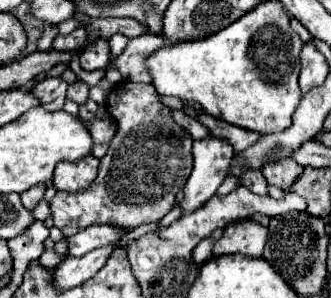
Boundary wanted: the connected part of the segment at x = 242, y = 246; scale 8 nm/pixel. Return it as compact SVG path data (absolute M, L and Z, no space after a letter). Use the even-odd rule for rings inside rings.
M242 221L228 225L224 229L224 237L216 241L212 255L228 255L228 253L242 253L250 257L262 257L266 245L266 229L254 221Z

